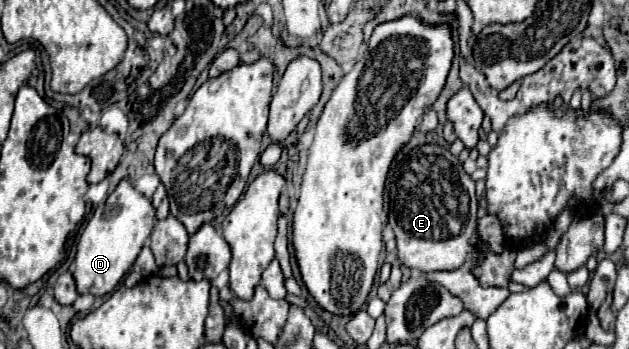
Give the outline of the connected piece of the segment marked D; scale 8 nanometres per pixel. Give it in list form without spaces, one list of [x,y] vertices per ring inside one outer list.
[[[124,178],[116,186],[116,190],[108,196],[104,206],[96,208],[94,216],[80,234],[74,260],[76,268],[72,272],[78,292],[80,294],[90,292],[94,296],[104,296],[112,292],[134,264],[136,256],[144,246],[144,240],[150,236],[154,228],[154,222],[156,222],[156,210],[152,202],[144,194],[140,194],[128,178]]]

